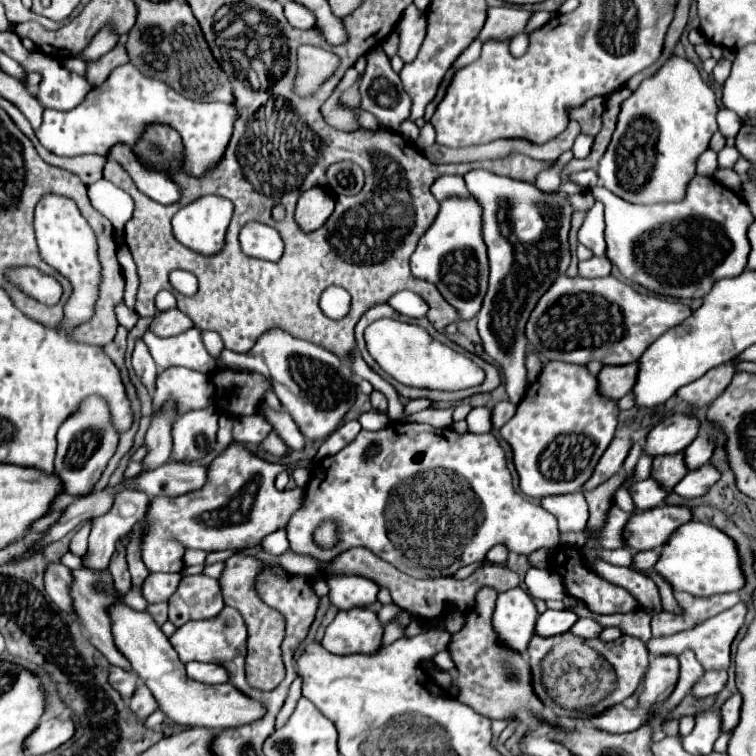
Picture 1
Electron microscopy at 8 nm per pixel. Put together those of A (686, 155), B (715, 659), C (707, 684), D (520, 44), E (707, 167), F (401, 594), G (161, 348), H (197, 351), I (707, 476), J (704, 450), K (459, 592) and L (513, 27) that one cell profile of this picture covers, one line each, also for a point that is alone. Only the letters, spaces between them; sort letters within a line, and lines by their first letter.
A
B
C
D
E
F K
G H
I
J
L

